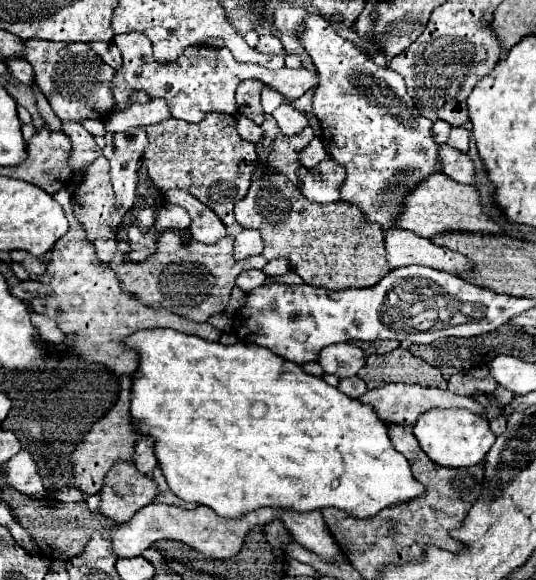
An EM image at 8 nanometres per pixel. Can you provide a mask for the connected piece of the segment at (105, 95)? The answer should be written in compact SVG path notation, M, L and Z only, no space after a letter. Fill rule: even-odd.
M30 39L24 45L26 45L24 59L34 67L36 85L50 101L54 113L60 117L62 123L108 119L108 115L114 111L116 105L112 91L114 69L110 69L110 65L106 65L88 43L62 45L46 39Z

